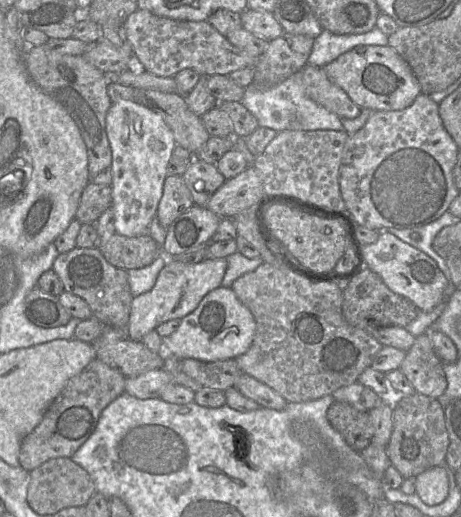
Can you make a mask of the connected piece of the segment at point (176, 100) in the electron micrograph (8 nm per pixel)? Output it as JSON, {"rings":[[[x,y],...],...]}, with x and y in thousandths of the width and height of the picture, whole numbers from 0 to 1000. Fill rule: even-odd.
{"rings":[[[312,172],[312,197],[302,201],[349,221],[375,255],[382,279],[416,298],[434,288],[456,265],[436,226],[410,209],[401,186],[388,180]]]}

